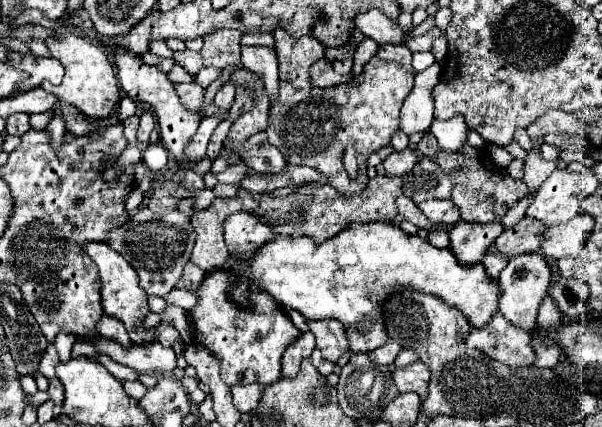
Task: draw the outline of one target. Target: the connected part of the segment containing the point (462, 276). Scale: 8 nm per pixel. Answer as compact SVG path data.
M353 223L351 227L337 233L331 241L325 241L321 245L315 245L309 237L275 237L271 243L263 245L249 261L235 261L231 273L239 277L237 287L231 291L231 299L237 305L249 307L249 287L257 285L259 289L267 291L281 307L299 311L307 321L335 319L343 323L353 353L369 353L387 343L389 337L383 321L383 303L407 287L441 297L441 301L459 309L473 327L487 325L491 315L499 311L499 281L491 279L485 273L483 263L471 265L471 269L463 269L463 265L455 261L455 255L449 249L437 249L417 235L403 233L397 225L391 223Z

